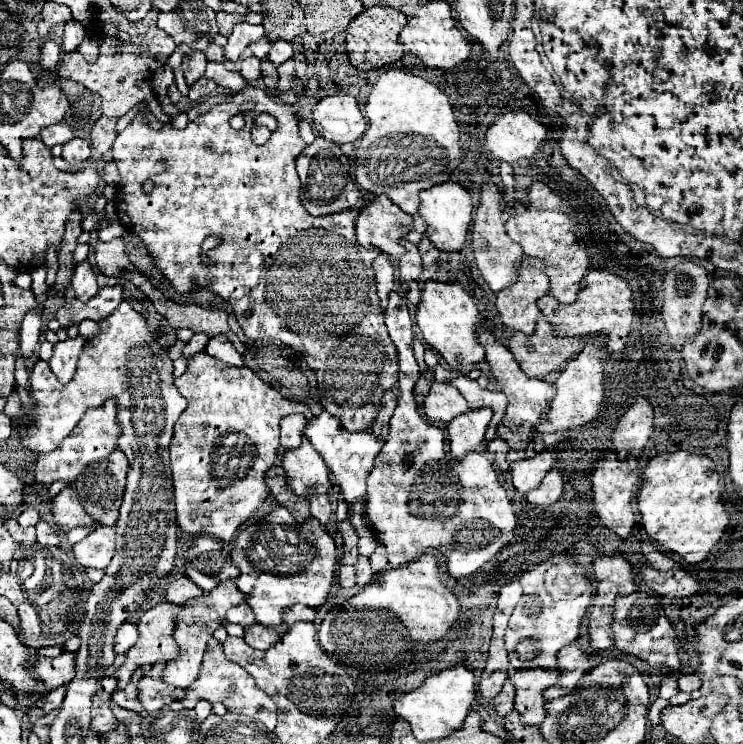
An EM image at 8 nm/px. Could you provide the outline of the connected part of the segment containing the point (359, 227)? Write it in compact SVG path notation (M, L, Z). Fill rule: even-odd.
M385 194L381 196L371 196L367 202L365 210L361 210L359 218L355 220L355 230L357 230L357 242L363 246L375 246L389 254L391 258L401 258L405 248L401 246L401 238L413 228L413 216L403 212L399 206L395 206Z

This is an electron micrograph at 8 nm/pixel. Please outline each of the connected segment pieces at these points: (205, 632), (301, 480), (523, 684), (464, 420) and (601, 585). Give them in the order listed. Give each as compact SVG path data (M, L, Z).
M223 582L215 590L205 592L203 596L191 598L191 602L185 602L185 608L179 614L179 626L177 626L177 632L175 632L175 638L177 638L179 648L181 648L181 656L167 662L167 668L163 672L163 680L167 684L171 684L175 688L189 688L193 684L198 678L205 654L205 646L207 646L209 638L213 636L214 630L223 624L227 610L231 610L233 606L237 606L245 600L247 600L247 594L243 594L235 586L235 582Z
M303 438L299 448L285 452L283 468L297 496L311 498L329 490L329 468L323 458L313 452L313 446L307 438Z
M529 668L529 670L509 670L509 680L515 684L515 710L521 714L523 724L535 724L543 722L547 710L545 710L545 698L543 692L557 684L561 678L559 670L541 670L541 668Z
M477 408L451 420L447 424L451 456L463 458L467 452L481 448L485 442L485 432L491 418L493 418L491 408Z
M603 556L593 562L595 579L597 582L596 593L605 594L606 591L619 595L631 594L632 588L639 588L637 572L623 556Z

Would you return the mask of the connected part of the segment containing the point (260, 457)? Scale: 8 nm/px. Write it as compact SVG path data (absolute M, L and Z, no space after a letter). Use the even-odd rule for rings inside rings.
M199 352L191 356L185 374L175 378L177 390L187 398L187 408L179 416L173 428L173 440L169 444L171 454L171 470L173 470L173 486L175 486L175 506L177 506L177 524L183 532L197 536L197 534L211 534L217 538L231 540L231 532L225 532L225 526L217 526L213 504L227 504L249 500L251 506L263 506L269 498L269 486L265 482L265 472L277 460L277 446L279 446L279 422L287 414L305 412L309 416L309 408L303 404L295 404L283 398L277 390L265 384L253 370L241 366L227 366L221 360L209 356L207 352Z

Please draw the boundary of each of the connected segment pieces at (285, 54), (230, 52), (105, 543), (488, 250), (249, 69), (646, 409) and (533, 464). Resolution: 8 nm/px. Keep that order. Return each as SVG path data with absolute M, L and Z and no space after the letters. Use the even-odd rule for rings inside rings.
M277 40L277 42L273 42L273 48L271 48L267 60L273 62L275 66L281 66L291 56L293 56L293 46L289 42L285 42L285 40Z
M237 24L229 36L229 42L225 46L225 58L227 60L239 60L241 58L241 52L257 42L259 38L263 38L263 26L253 26L253 24Z
M97 526L85 540L73 544L77 562L85 568L105 568L111 562L111 548L115 546L115 526Z
M485 188L481 204L477 208L477 214L473 218L473 234L471 234L471 248L475 252L475 260L481 266L479 270L485 274L489 280L493 276L493 282L489 282L493 292L499 292L513 282L519 280L519 270L521 270L521 260L523 260L523 250L519 244L515 244L507 232L505 232L505 210L503 210L503 196L497 192L497 188Z
M257 56L245 58L245 60L243 60L241 74L243 74L243 78L247 78L249 82L255 82L255 80L259 80L259 78L261 78L261 60L259 60Z
M637 398L613 432L613 450L619 456L639 456L653 432L655 410L645 398ZM649 414L649 416L647 416Z
M549 450L539 452L533 458L527 460L515 460L511 462L511 476L513 476L513 486L521 492L527 494L531 490L535 490L543 476L553 468L553 458Z

